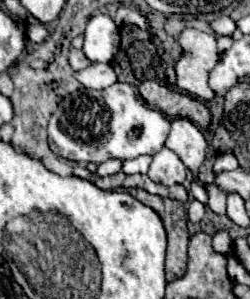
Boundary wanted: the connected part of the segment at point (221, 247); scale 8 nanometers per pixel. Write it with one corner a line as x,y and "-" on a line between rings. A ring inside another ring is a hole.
214,235
214,251
230,257
232,255
232,239
228,235

